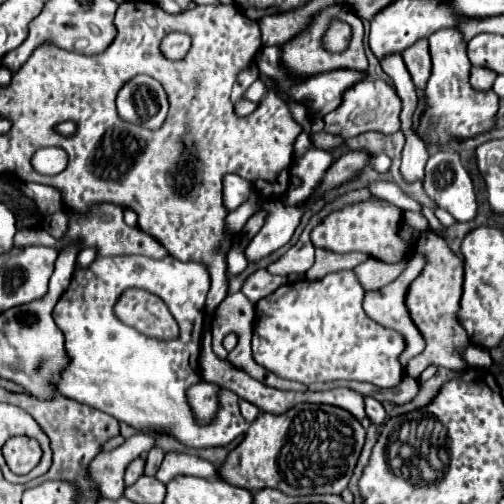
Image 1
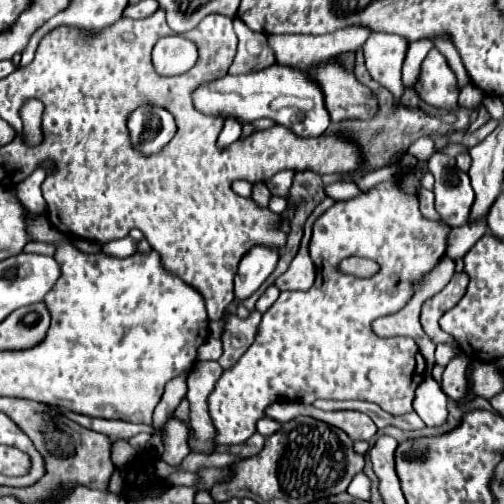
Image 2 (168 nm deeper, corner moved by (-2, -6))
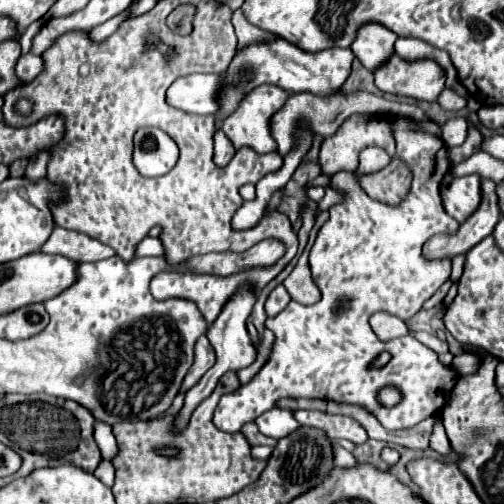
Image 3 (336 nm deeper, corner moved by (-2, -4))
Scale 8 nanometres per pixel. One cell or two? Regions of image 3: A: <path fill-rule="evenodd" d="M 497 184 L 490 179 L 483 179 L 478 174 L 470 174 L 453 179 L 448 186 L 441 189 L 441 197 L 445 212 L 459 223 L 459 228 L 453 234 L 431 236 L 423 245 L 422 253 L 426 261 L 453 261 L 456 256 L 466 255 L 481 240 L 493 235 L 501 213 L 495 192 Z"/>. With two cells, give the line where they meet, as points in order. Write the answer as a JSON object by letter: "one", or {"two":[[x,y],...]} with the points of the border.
{"A":{"two":[[482,178],[480,180],[481,199],[479,205],[465,220],[459,223]]}}

